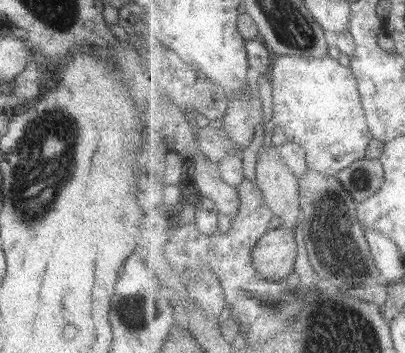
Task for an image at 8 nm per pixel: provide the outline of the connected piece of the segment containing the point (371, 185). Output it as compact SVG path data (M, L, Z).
M369 157L356 161L338 175L343 184L351 190L351 194L360 202L365 202L378 190L383 188L386 180L386 169L380 159Z

